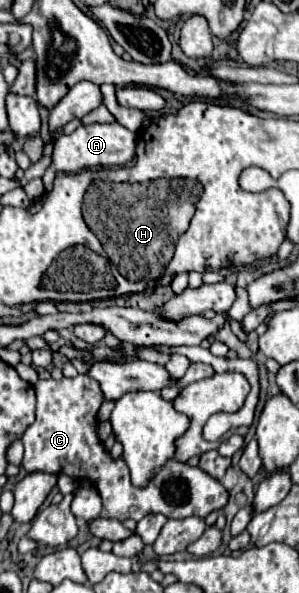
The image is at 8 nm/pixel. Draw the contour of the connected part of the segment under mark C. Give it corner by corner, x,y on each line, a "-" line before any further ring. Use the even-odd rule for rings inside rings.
78,375
76,379
46,379
46,381
38,381
34,385
36,389
36,421
24,431
22,435
22,443
24,443
24,461
22,465
26,467
26,471
46,471
46,473
54,473
54,475
70,475
72,479
88,479
96,483
96,489
102,497
104,509
102,509
102,517
114,517
118,521
124,519
134,519
140,521
146,515
152,513
162,513
168,519
186,519
186,517
206,517
210,511
218,511
226,505
228,501
228,491
208,473
204,473
200,467
190,467
188,463
180,463
176,459
168,461
166,467
152,479
152,483
146,489
138,489
130,483
130,473
128,467
124,463
124,459
120,457
118,461
114,461
110,457
110,453
104,451
102,441
98,439
98,409
104,401
102,391
98,381
94,381
88,375

